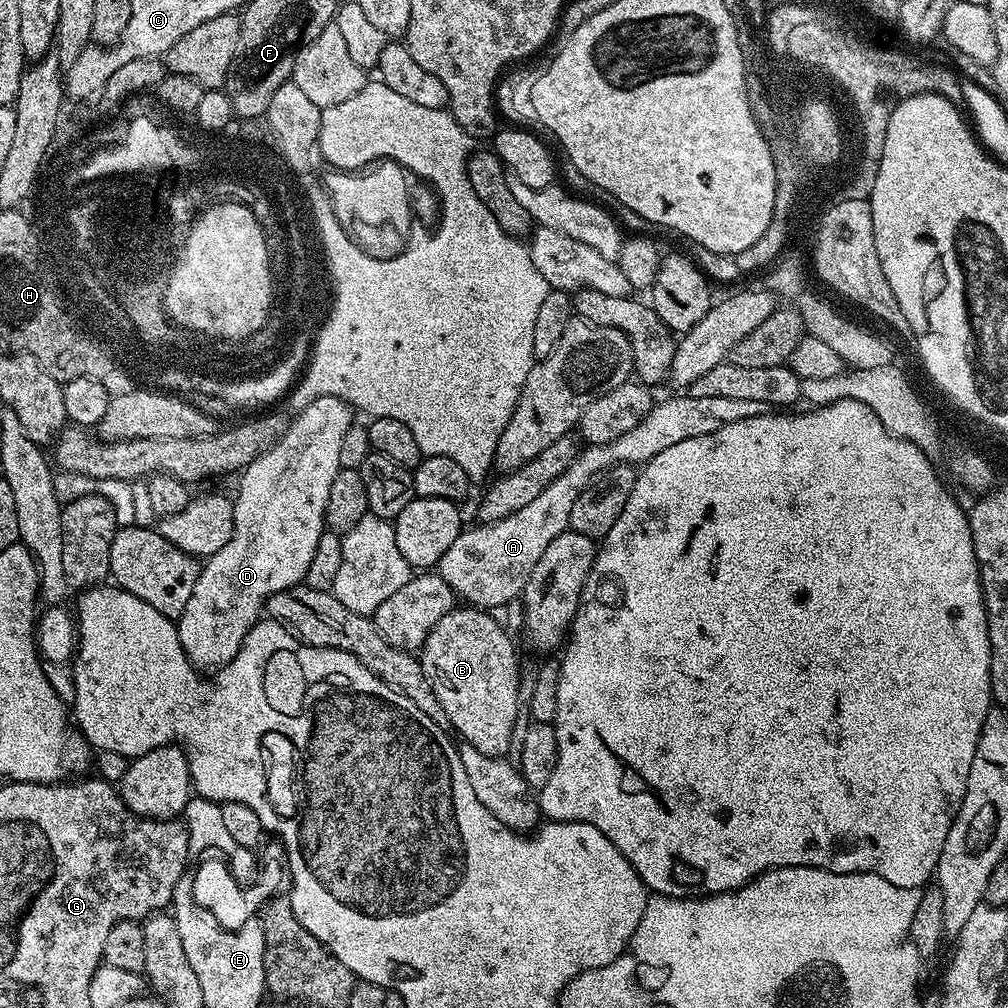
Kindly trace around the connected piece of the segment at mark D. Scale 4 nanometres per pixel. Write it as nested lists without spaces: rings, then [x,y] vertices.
[[[337,396],[318,397],[314,402],[310,402],[310,406],[301,408],[295,413],[296,420],[294,416],[294,419],[288,425],[288,429],[284,432],[284,437],[273,448],[266,450],[258,458],[254,458],[254,462],[250,462],[250,466],[246,466],[243,472],[239,473],[238,480],[240,480],[240,485],[237,486],[236,496],[234,495],[232,500],[234,534],[230,538],[230,542],[226,542],[226,546],[222,546],[222,550],[218,550],[213,556],[207,557],[203,561],[200,577],[194,586],[194,590],[190,590],[190,599],[186,601],[184,613],[175,621],[178,638],[182,642],[188,661],[196,665],[197,669],[205,670],[204,668],[212,668],[211,670],[219,670],[224,665],[229,664],[238,654],[246,634],[254,627],[256,621],[261,619],[262,609],[267,605],[269,598],[282,590],[304,584],[304,575],[306,574],[306,569],[310,566],[310,561],[314,558],[314,549],[318,547],[318,538],[322,538],[322,534],[326,530],[324,523],[326,498],[330,498],[330,486],[334,483],[336,475],[340,473],[339,455],[341,453],[342,438],[345,437],[347,431],[354,425],[352,415],[354,415],[354,409],[347,400]]]

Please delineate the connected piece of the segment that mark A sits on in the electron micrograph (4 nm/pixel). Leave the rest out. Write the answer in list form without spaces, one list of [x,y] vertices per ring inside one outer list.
[[[672,394],[669,400],[653,403],[652,409],[634,426],[634,430],[626,430],[622,438],[614,438],[614,442],[590,444],[581,447],[576,453],[574,462],[538,498],[532,499],[522,510],[510,514],[510,518],[502,518],[493,524],[481,523],[480,528],[465,527],[454,538],[450,550],[442,554],[438,565],[438,574],[452,587],[453,593],[460,596],[465,605],[485,610],[497,610],[503,604],[519,597],[524,591],[526,582],[530,582],[530,574],[534,566],[538,566],[538,558],[542,558],[546,546],[558,538],[558,534],[569,531],[570,510],[574,510],[574,502],[592,481],[616,464],[643,466],[650,458],[662,454],[670,446],[678,442],[686,442],[686,438],[702,438],[702,434],[714,434],[714,430],[722,430],[722,426],[730,426],[730,422],[742,422],[746,418],[760,416],[766,411],[762,402],[750,402],[743,398],[694,398],[687,394]]]

